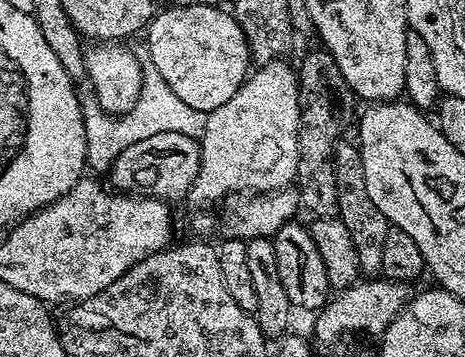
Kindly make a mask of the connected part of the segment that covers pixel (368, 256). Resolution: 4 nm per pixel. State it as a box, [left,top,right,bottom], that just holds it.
[334,143,392,278]

